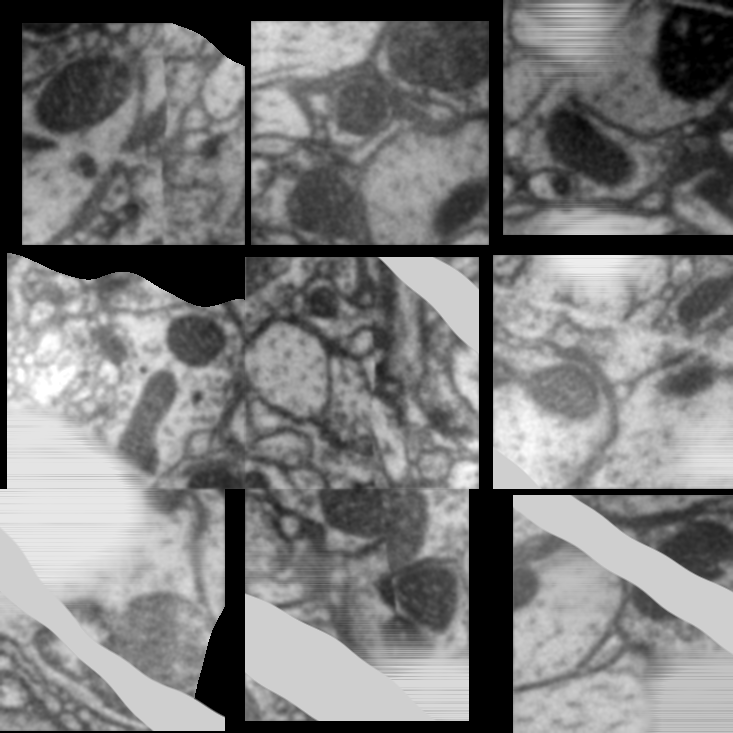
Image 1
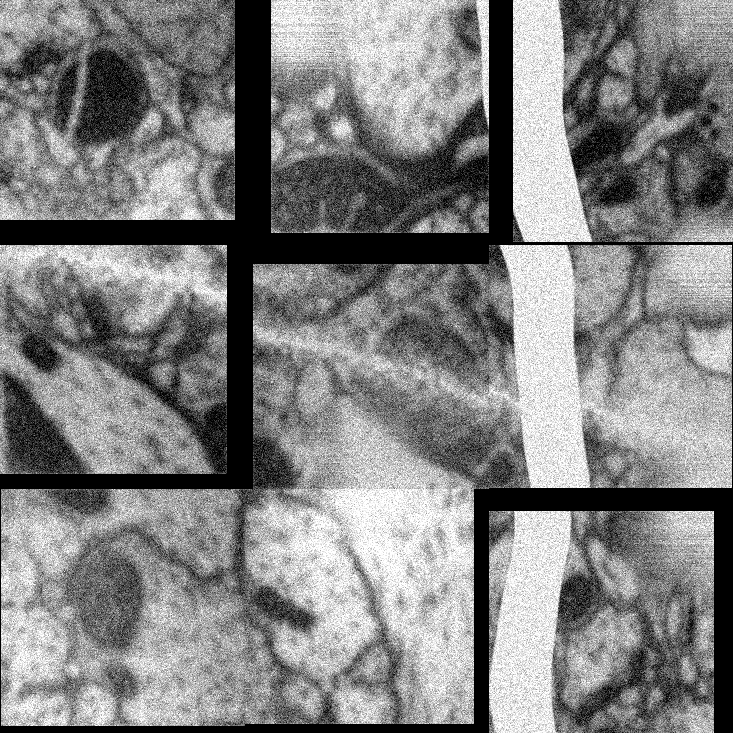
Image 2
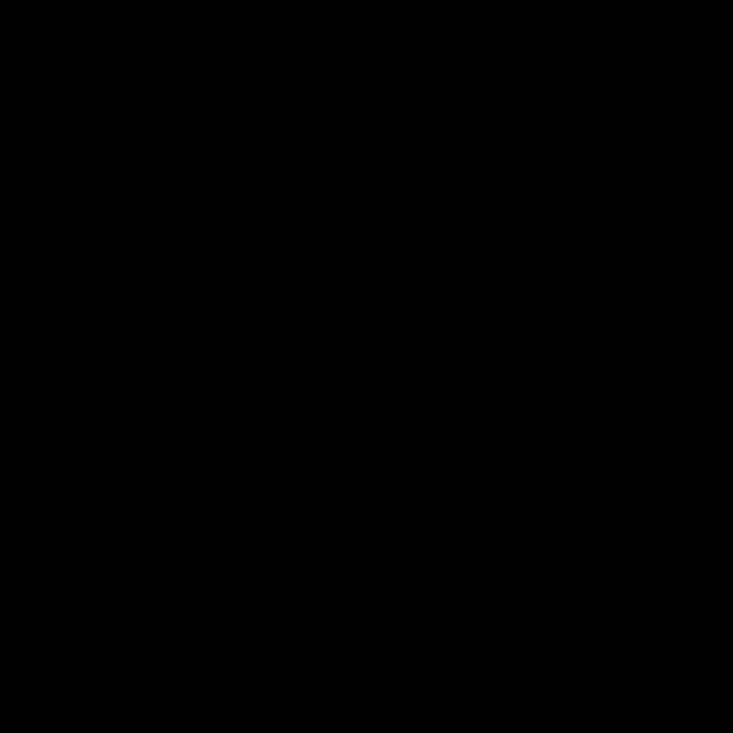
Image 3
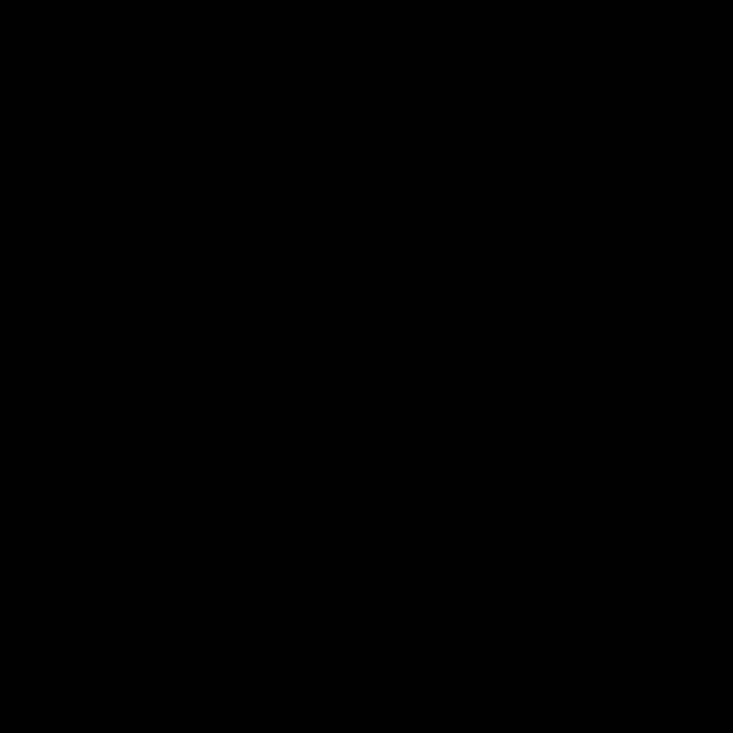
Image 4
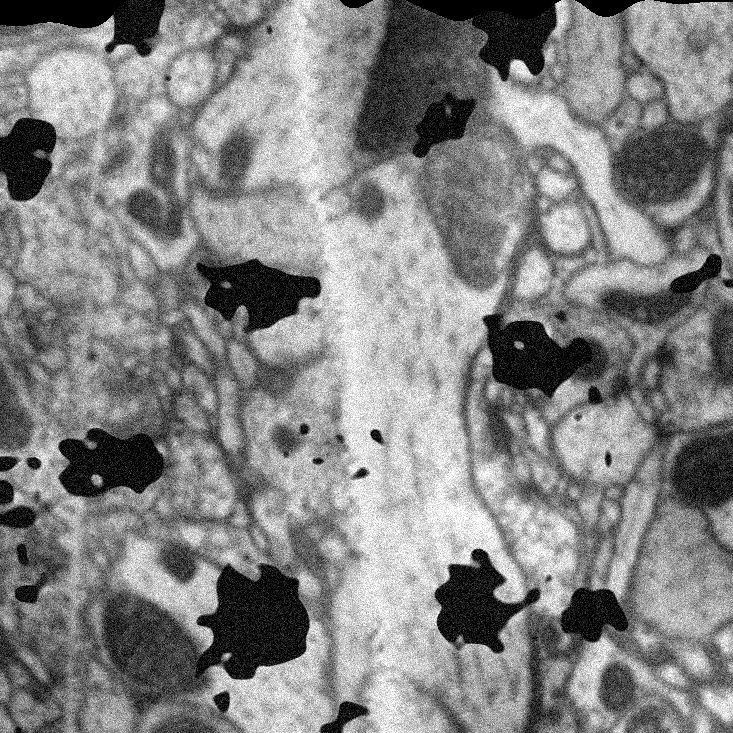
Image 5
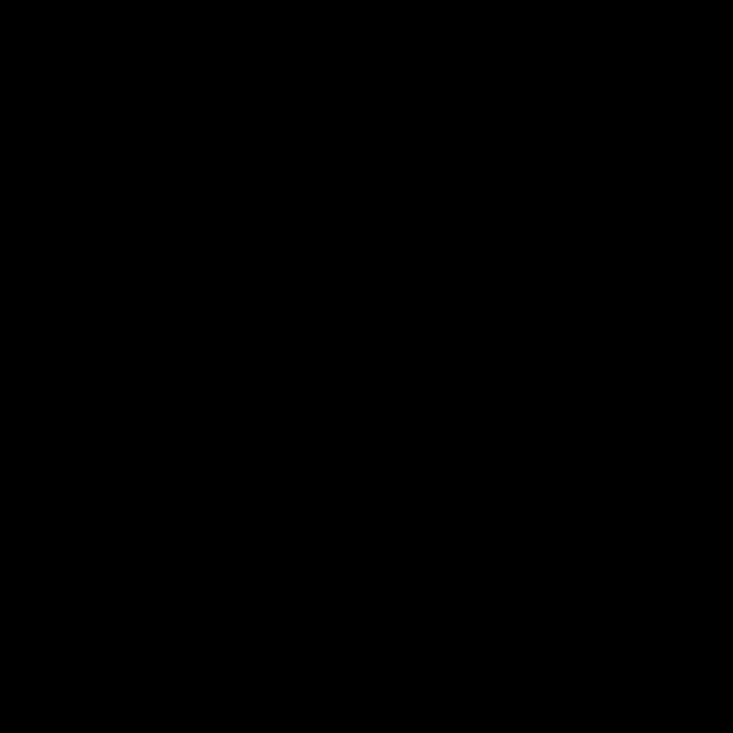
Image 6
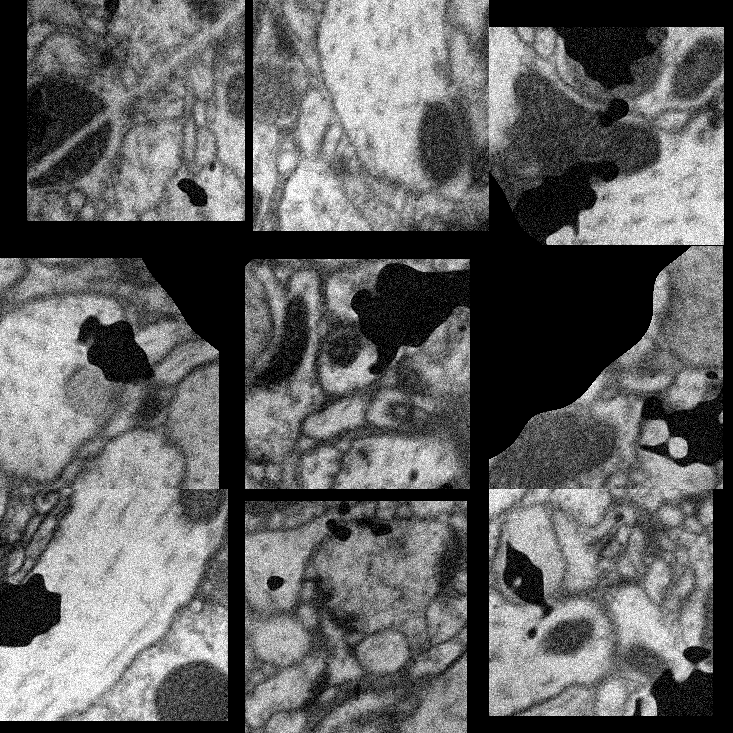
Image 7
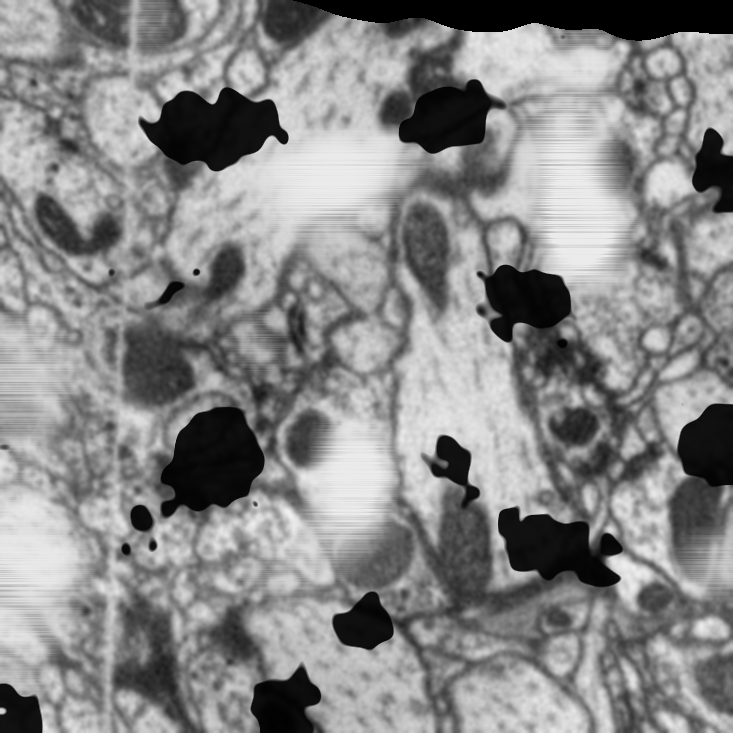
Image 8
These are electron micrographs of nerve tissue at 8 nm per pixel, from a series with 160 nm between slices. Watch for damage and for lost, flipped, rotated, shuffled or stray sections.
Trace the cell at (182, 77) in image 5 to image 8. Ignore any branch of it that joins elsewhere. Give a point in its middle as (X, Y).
(246, 75)

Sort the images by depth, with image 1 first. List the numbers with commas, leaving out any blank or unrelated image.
1, 2, 5, 7, 8

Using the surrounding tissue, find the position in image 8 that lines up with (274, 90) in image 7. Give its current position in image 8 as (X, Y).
(367, 554)

